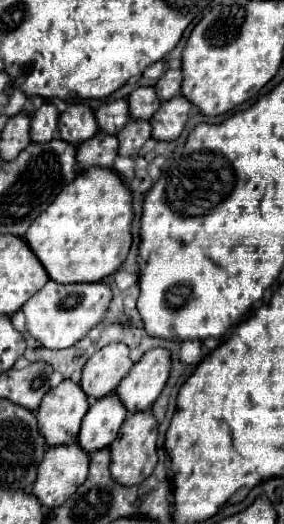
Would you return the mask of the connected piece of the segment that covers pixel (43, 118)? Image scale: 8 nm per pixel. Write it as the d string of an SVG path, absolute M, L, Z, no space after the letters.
M43 103L31 119L31 141L41 143L41 141L55 139L57 119L59 119L59 113L57 113L55 105L53 103Z

